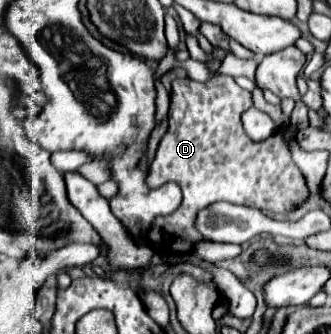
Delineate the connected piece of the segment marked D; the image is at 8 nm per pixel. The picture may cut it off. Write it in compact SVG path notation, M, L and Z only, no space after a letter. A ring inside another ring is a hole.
M216 76L208 82L194 82L190 78L176 78L172 82L168 132L158 144L156 158L146 174L146 184L154 188L176 182L184 198L174 214L152 222L148 232L142 234L150 248L162 254L192 252L196 244L206 240L196 230L198 212L220 200L276 214L286 214L306 202L308 188L302 172L292 162L290 138L282 130L262 142L248 138L240 114L250 106L252 94L242 90L232 76ZM158 234L168 238L160 238L158 242Z

